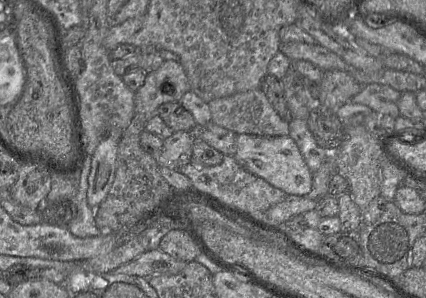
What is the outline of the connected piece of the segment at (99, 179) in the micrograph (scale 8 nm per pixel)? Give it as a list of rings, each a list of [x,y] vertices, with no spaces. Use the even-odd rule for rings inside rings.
[[[120,129],[111,130],[91,156],[87,203],[92,209],[101,204],[112,186],[116,173],[118,144],[123,132]]]

